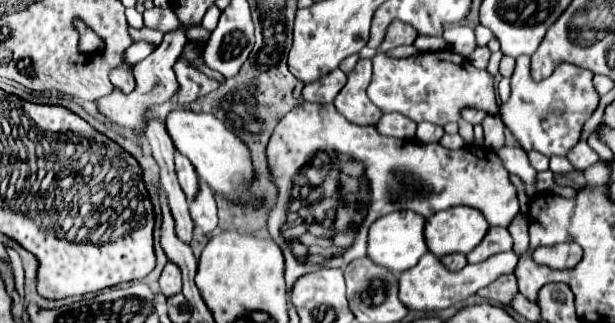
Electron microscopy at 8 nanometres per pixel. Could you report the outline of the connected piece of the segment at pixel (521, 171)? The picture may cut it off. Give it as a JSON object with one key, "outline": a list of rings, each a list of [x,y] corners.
{"outline":[[[503,146],[501,150],[497,150],[497,156],[503,160],[503,166],[509,174],[515,174],[523,180],[525,184],[525,194],[529,198],[535,198],[539,192],[535,188],[535,182],[537,182],[537,170],[529,164],[527,160],[527,152],[521,150],[521,148],[509,148],[509,146]]]}

